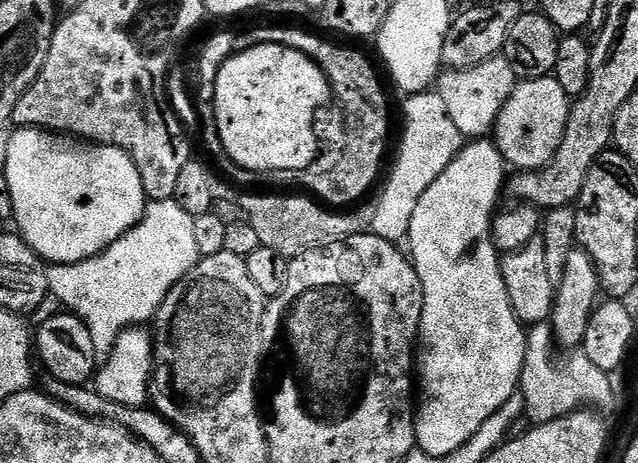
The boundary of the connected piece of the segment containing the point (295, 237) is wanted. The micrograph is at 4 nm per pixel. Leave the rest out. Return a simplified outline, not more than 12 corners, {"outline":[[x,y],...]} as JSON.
{"outline":[[218,197],[242,208],[256,242],[289,260],[371,227],[375,205],[347,212],[308,198]]}

